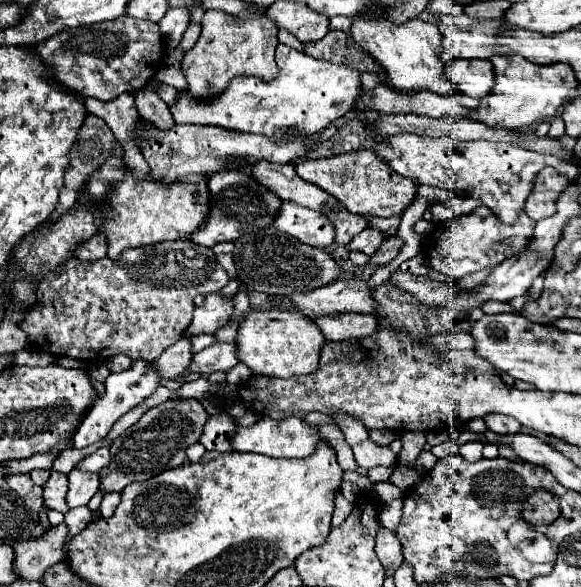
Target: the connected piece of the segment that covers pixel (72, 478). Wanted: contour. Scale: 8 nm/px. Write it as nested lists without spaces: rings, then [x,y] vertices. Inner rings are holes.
[[[70,471],[68,473],[68,493],[66,493],[66,503],[70,509],[88,505],[88,501],[94,497],[94,493],[100,487],[100,477],[98,473],[84,473],[84,471]]]

